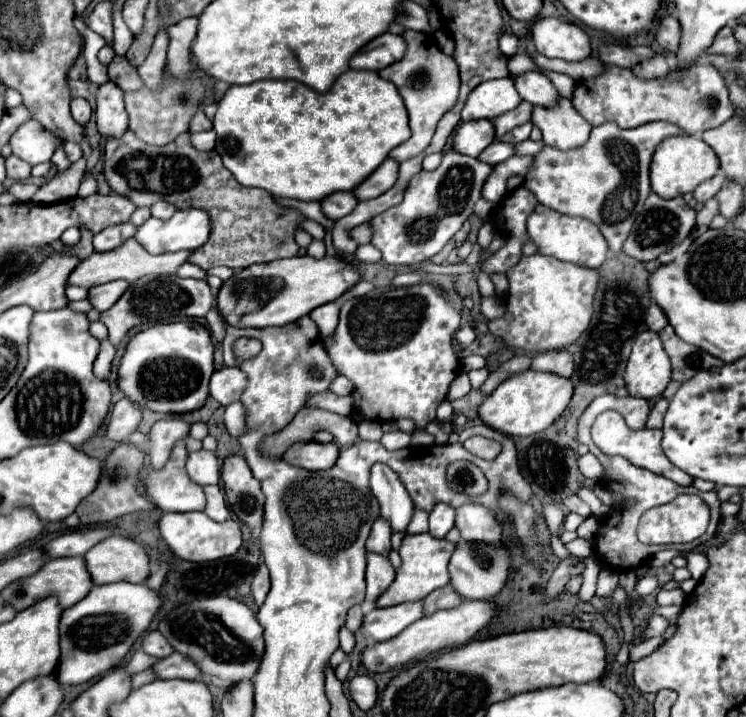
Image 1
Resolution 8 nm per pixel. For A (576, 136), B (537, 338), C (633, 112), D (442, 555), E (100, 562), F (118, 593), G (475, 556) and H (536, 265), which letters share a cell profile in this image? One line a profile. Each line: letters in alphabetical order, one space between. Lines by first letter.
A
B H
C
D
E
F
G

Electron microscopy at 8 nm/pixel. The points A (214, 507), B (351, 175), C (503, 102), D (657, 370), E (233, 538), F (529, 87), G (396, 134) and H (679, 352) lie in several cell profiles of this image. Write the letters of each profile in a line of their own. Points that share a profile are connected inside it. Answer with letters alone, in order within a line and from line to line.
A
B G
C
D
E
F
H

